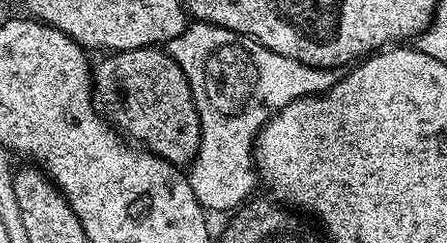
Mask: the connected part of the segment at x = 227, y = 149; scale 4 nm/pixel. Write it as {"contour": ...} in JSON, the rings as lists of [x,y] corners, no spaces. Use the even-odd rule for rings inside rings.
{"contour":[[[204,23],[190,24],[185,32],[168,41],[167,52],[169,58],[181,69],[185,82],[189,84],[201,124],[197,151],[191,158],[188,166],[190,169],[187,169],[191,191],[195,191],[195,199],[199,199],[201,208],[206,211],[214,209],[221,213],[224,209],[236,210],[250,200],[248,197],[252,195],[253,188],[258,188],[259,185],[252,154],[258,131],[278,109],[290,105],[295,99],[328,93],[335,80],[334,70],[316,69],[295,59],[287,59],[263,47],[251,37]]]}

